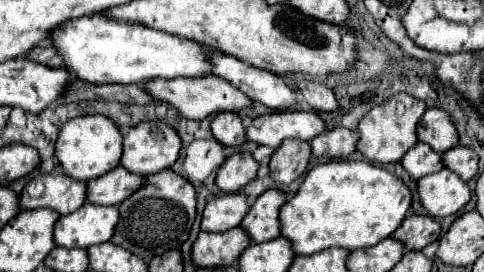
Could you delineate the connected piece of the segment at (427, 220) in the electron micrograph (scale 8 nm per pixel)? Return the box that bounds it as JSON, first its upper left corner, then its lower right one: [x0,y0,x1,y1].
[390,216,440,250]

